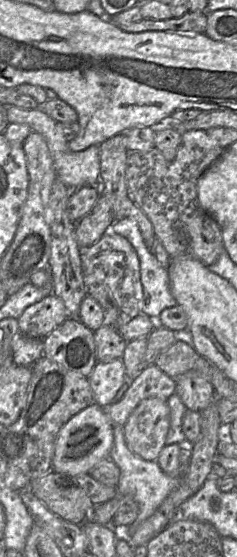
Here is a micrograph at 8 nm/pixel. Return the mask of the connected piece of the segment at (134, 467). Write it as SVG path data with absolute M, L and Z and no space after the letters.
M114 425L114 441L109 458L119 467L120 479L116 486L118 494L130 498L139 507L136 520L126 528L120 528L121 534L128 537L142 522L149 518L165 500L165 498L176 489L181 477L170 477L160 468L157 460L145 460L135 455L126 445L124 427Z

